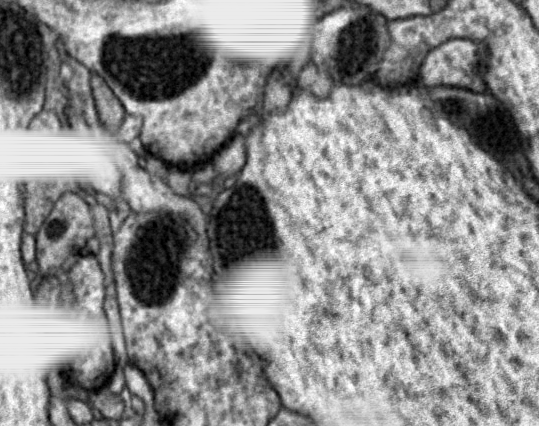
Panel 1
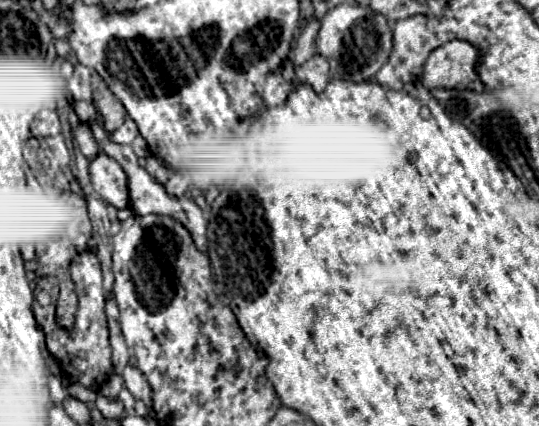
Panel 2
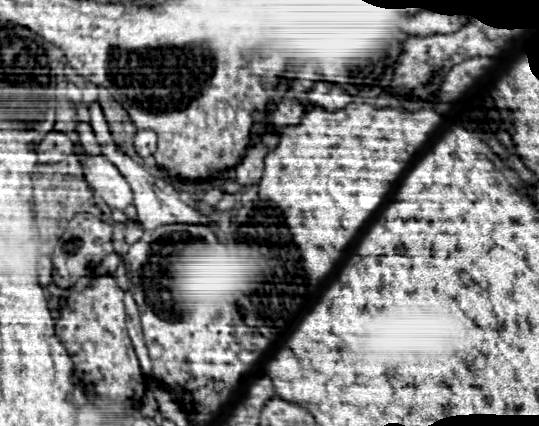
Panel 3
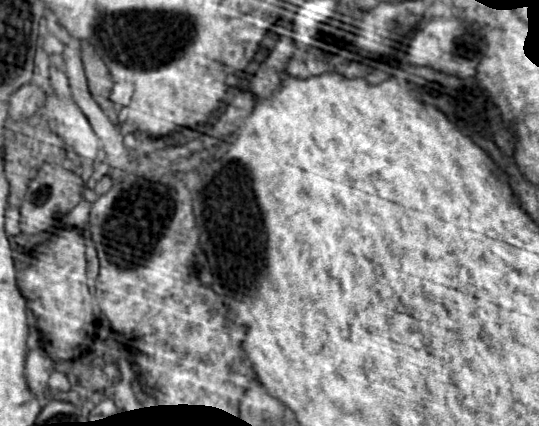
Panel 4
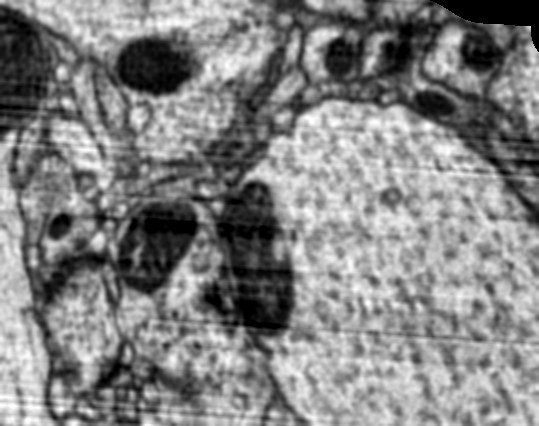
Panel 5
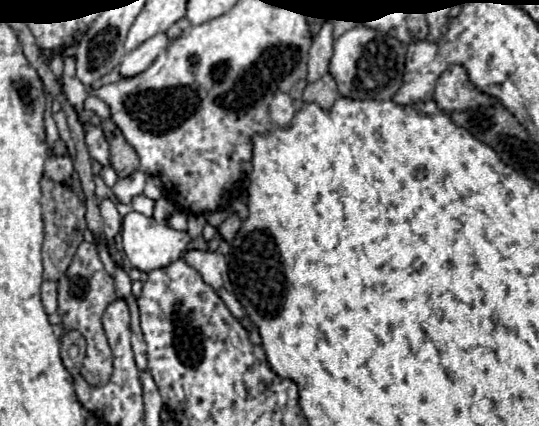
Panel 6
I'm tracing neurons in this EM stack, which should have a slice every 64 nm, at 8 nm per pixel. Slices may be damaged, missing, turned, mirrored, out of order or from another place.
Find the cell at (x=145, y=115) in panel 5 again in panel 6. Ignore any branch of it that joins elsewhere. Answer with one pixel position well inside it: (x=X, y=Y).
(x=133, y=186)

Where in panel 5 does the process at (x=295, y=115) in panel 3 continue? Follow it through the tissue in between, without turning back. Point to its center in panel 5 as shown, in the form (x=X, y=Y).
(x=283, y=122)

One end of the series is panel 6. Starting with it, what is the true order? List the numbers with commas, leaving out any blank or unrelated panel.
6, 2, 1, 3, 4, 5

